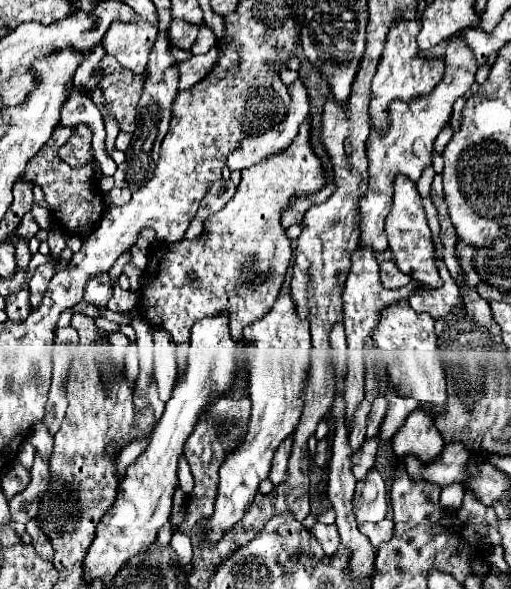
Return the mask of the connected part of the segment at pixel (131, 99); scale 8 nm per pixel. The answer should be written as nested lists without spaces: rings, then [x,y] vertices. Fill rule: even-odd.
[[[109,56],[99,62],[99,70],[103,72],[99,88],[105,94],[109,112],[119,120],[123,132],[133,132],[137,126],[137,102],[141,98],[145,74],[131,74],[131,70],[119,66],[119,62]]]

